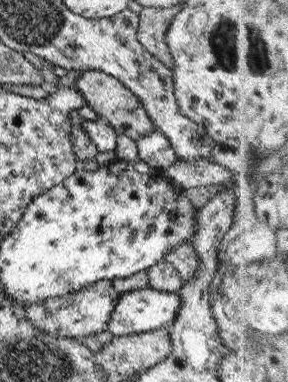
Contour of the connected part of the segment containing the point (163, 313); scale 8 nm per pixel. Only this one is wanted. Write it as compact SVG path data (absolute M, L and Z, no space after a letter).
M147 287L120 293L111 310L109 321L106 323L106 330L117 337L169 326L176 316L179 304L180 297L176 292L162 292Z

